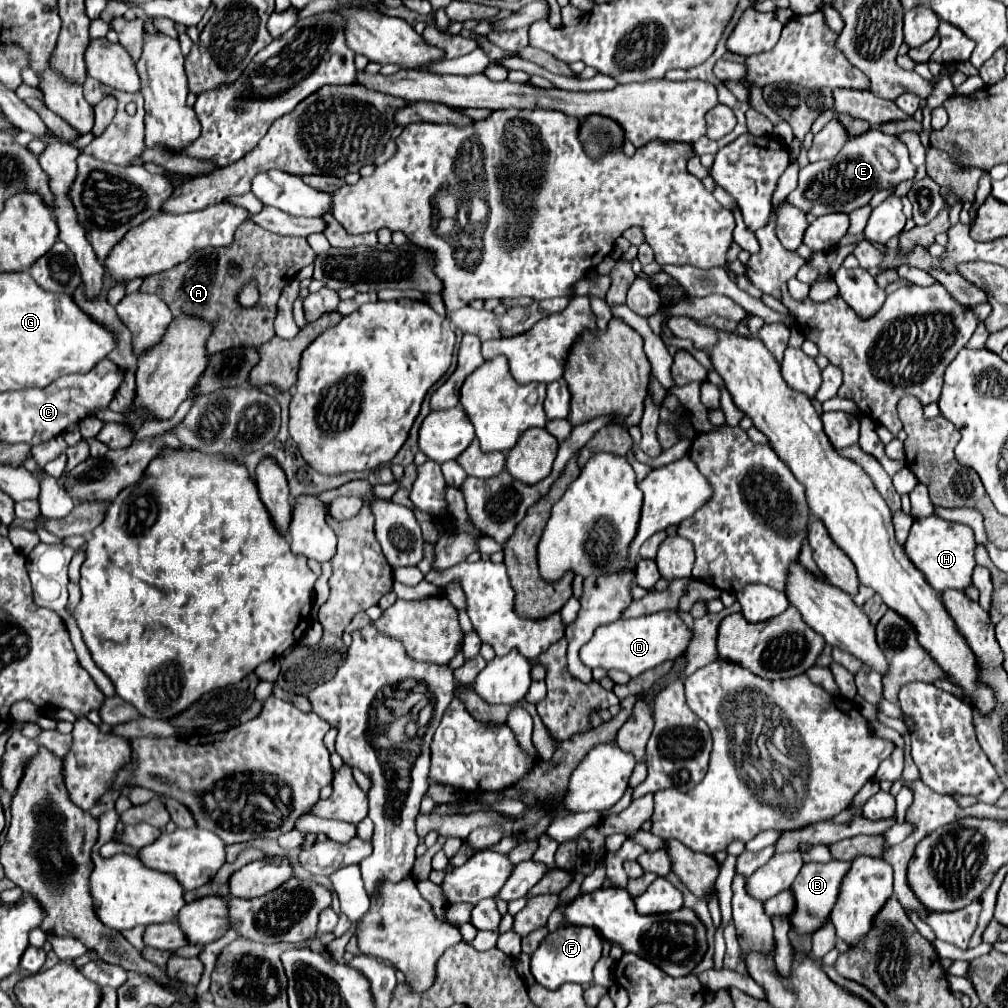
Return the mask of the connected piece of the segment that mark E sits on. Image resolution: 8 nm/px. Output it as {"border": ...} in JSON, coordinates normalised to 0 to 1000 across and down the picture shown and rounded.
{"border":[[[872,127],[844,137],[824,161],[801,163],[793,169],[793,185],[781,194],[781,200],[799,212],[816,214],[824,210],[842,212],[848,206],[862,202],[868,190],[890,185],[900,179],[898,169],[906,165],[896,141],[890,135],[880,135]]]}

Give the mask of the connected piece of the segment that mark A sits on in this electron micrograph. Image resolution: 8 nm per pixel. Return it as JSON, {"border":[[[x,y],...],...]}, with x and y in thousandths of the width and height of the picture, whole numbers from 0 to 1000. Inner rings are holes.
{"border":[[[241,220],[237,224],[237,228],[233,230],[233,236],[227,244],[223,246],[213,246],[213,248],[197,248],[193,250],[186,260],[162,270],[162,272],[154,272],[154,274],[146,274],[138,286],[138,290],[148,290],[148,292],[156,292],[158,296],[162,296],[162,300],[166,300],[166,304],[172,310],[172,315],[176,315],[178,312],[189,312],[201,317],[207,317],[211,321],[211,329],[205,335],[205,349],[219,349],[225,345],[233,345],[233,343],[243,343],[243,341],[251,341],[251,343],[259,343],[263,339],[267,339],[273,333],[271,327],[271,317],[275,312],[275,298],[279,294],[279,288],[293,278],[293,272],[301,266],[307,264],[313,258],[313,250],[309,248],[309,244],[305,242],[303,236],[289,236],[289,234],[277,234],[271,230],[261,228],[259,224],[255,224],[253,220]],[[229,266],[237,266],[239,272],[237,274],[229,274],[227,268]],[[247,278],[255,278],[257,280],[257,302],[253,306],[239,306],[235,302],[235,288],[247,280]]]}

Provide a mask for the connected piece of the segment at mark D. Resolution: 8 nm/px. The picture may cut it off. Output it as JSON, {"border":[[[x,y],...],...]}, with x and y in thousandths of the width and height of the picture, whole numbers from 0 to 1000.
{"border":[[[670,605],[650,607],[646,611],[636,611],[628,615],[614,615],[594,621],[588,633],[576,643],[576,655],[584,663],[618,665],[624,671],[634,671],[636,667],[658,659],[660,655],[672,655],[686,639],[688,627],[678,619]]]}

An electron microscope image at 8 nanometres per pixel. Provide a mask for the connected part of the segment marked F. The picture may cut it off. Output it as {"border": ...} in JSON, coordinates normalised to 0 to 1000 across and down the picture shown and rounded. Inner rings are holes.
{"border":[[[555,919],[551,925],[543,927],[535,942],[527,948],[527,966],[537,978],[543,978],[543,982],[553,982],[559,974],[580,978],[588,972],[588,958],[596,950],[596,938],[598,933],[594,925],[584,919]]]}

